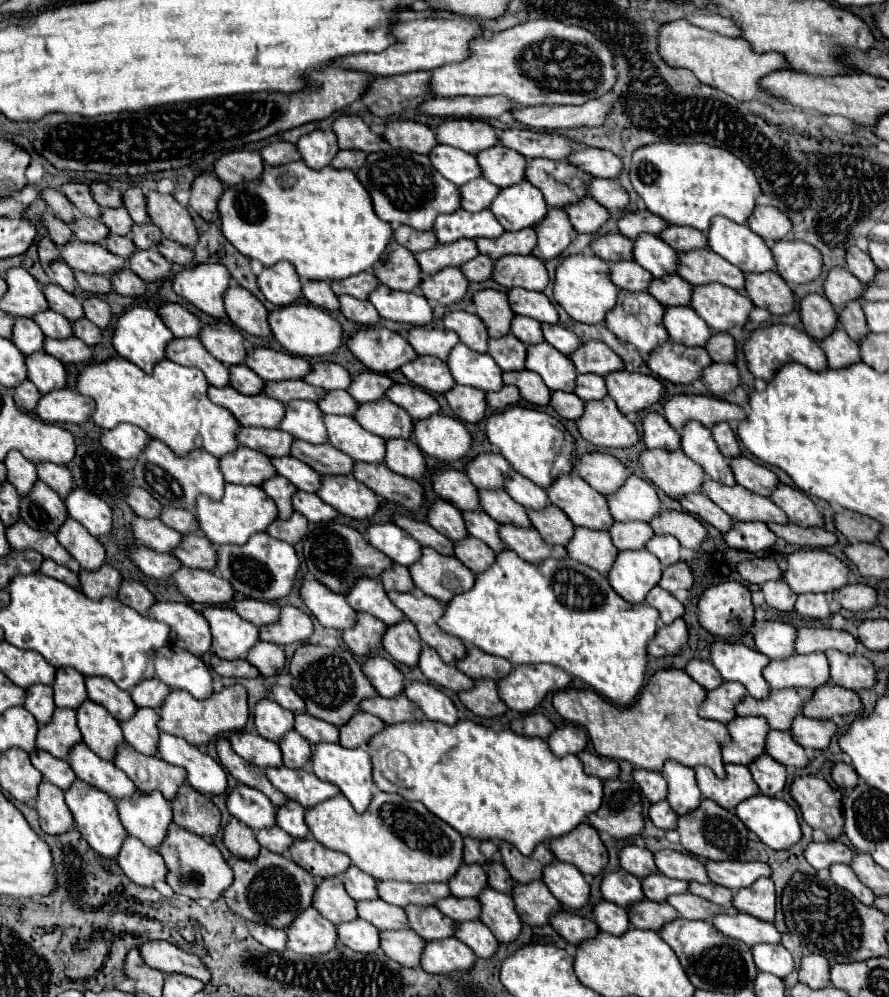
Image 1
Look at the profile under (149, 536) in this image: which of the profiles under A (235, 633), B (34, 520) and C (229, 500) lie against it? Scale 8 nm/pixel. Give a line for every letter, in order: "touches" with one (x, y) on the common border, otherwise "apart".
A: apart
B: apart
C: apart

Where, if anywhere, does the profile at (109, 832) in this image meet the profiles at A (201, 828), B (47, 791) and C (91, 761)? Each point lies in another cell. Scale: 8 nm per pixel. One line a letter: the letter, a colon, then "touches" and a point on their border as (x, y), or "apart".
A: apart
B: touches (68, 809)
C: touches (97, 787)

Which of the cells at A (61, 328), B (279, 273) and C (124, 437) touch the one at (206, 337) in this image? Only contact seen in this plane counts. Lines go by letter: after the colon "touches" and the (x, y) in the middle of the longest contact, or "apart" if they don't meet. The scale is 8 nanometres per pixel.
A: apart
B: apart
C: apart

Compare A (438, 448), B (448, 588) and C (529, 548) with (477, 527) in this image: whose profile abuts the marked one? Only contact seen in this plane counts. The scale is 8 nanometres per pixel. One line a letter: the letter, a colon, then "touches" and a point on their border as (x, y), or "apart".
A: apart
B: apart
C: touches (500, 539)

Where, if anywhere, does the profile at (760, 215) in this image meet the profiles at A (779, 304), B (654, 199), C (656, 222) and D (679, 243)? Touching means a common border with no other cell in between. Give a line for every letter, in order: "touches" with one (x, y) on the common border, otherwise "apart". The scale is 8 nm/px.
A: apart
B: touches (750, 213)
C: apart
D: apart

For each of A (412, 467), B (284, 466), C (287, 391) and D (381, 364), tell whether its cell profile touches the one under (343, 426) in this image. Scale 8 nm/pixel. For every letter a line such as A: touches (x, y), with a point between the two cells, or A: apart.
A: touches (384, 451)
B: apart
C: apart
D: apart

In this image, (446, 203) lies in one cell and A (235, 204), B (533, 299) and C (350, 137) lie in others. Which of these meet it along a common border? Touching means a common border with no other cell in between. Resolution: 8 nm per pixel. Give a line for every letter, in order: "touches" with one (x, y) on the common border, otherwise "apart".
A: touches (371, 200)
B: apart
C: touches (377, 150)

